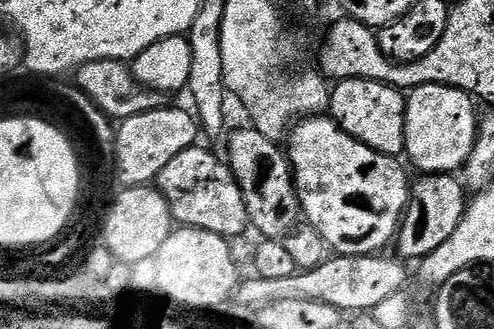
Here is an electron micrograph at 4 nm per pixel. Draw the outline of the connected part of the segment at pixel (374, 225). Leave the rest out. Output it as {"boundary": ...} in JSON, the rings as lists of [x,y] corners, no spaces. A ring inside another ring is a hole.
{"boundary":[[[327,115],[304,116],[294,126],[290,139],[289,160],[295,171],[295,182],[306,197],[301,209],[306,216],[307,213],[311,216],[308,217],[310,224],[318,226],[328,244],[344,254],[361,257],[386,250],[383,248],[398,238],[403,217],[413,196],[413,181],[407,178],[402,160],[378,153],[373,147],[349,136]]]}

